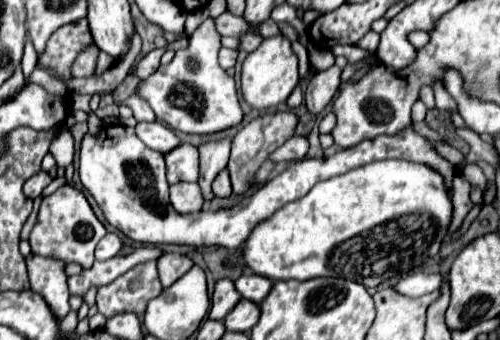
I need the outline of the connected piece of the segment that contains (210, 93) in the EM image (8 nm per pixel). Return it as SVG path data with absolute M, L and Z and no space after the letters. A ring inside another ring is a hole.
M210 16L190 34L188 48L176 52L170 64L160 66L152 76L136 86L136 94L150 104L160 122L166 122L174 130L192 134L212 134L242 122L244 114L236 82L218 64L218 50L222 48L220 38L222 36L216 32L216 20ZM190 60L196 68L190 68Z

